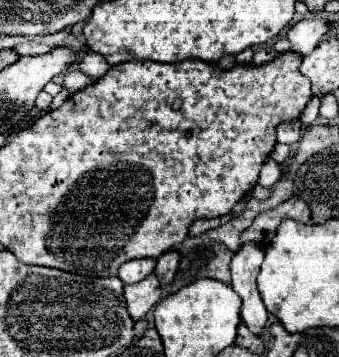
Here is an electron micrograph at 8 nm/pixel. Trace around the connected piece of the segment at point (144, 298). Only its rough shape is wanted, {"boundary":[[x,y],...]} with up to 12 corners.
{"boundary":[[153,272],[125,286],[131,318],[143,318],[161,300]]}

